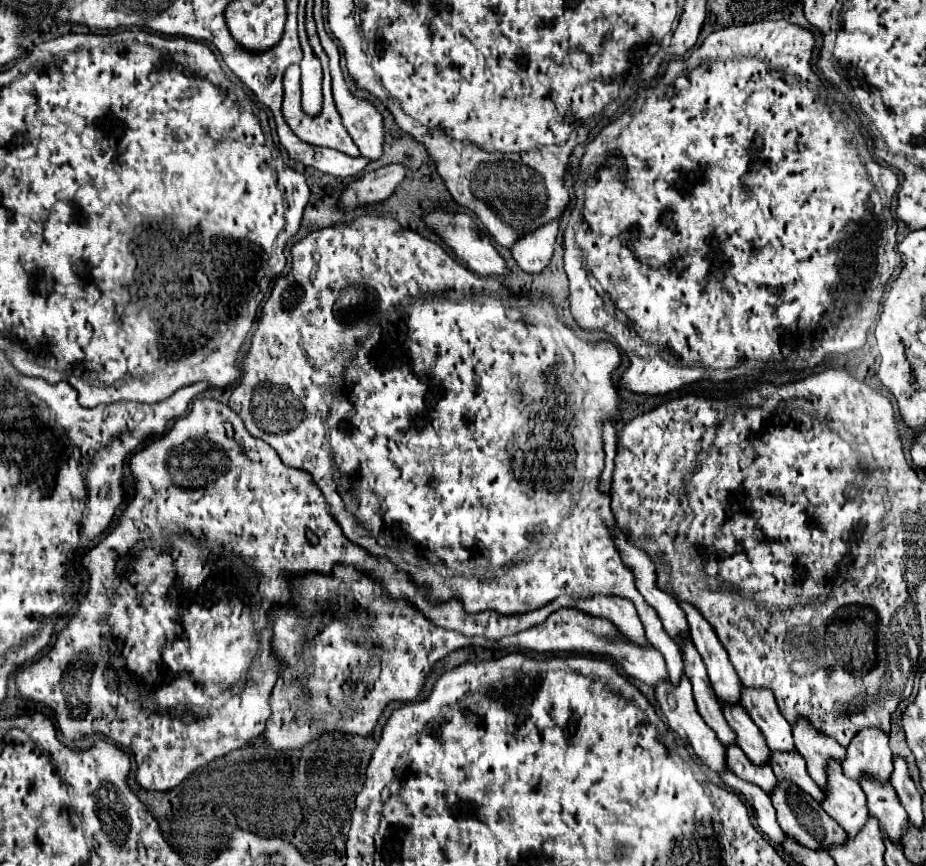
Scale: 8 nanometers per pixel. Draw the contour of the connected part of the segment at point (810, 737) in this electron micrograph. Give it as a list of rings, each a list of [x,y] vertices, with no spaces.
[[[800,719],[796,725],[792,725],[792,735],[798,753],[808,765],[810,777],[822,791],[826,791],[824,767],[828,765],[828,759],[836,759],[838,763],[842,763],[846,749],[840,747],[834,739],[820,735],[806,719]]]

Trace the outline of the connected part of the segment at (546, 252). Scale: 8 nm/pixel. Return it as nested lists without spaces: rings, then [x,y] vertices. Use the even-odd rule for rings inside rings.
[[[560,219],[546,223],[536,231],[528,231],[528,235],[522,235],[512,245],[510,253],[522,271],[540,273],[550,263],[558,229],[560,229]]]

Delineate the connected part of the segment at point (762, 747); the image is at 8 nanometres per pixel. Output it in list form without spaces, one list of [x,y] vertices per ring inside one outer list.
[[[724,705],[722,709],[724,709],[724,717],[728,719],[730,727],[738,735],[740,749],[748,755],[748,759],[752,759],[752,763],[766,765],[768,763],[768,755],[772,755],[772,751],[766,745],[766,739],[764,739],[762,731],[748,717],[744,707],[742,705]]]

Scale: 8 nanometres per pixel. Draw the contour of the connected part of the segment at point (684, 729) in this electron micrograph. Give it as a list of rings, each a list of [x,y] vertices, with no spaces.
[[[684,677],[680,681],[680,685],[672,685],[672,683],[660,683],[656,687],[656,699],[658,699],[658,705],[664,713],[664,717],[668,719],[668,725],[674,733],[680,735],[680,739],[684,743],[688,743],[696,757],[704,761],[706,767],[710,767],[714,773],[722,773],[728,769],[728,763],[726,763],[726,747],[722,743],[718,743],[716,735],[712,735],[712,729],[704,723],[704,719],[700,717],[698,709],[696,709],[696,703],[694,703],[694,697],[692,697],[692,685],[690,681]]]

